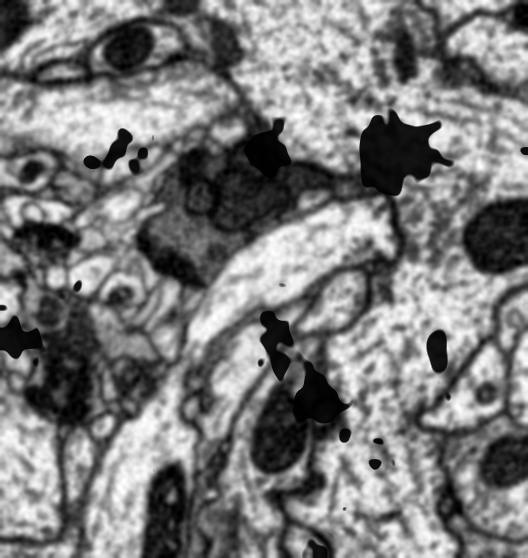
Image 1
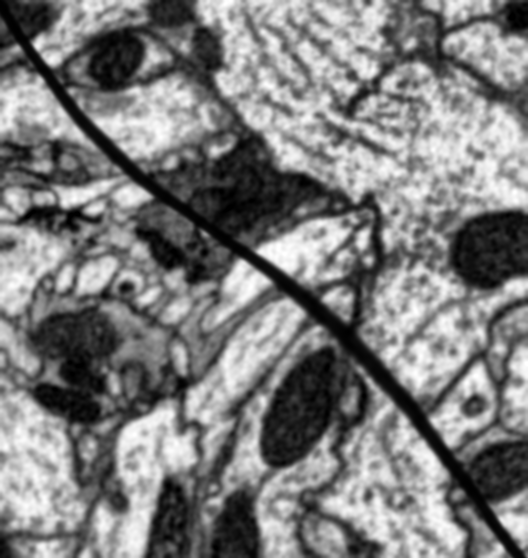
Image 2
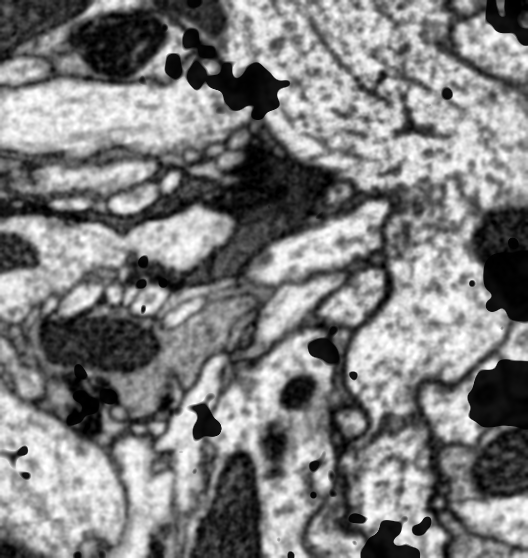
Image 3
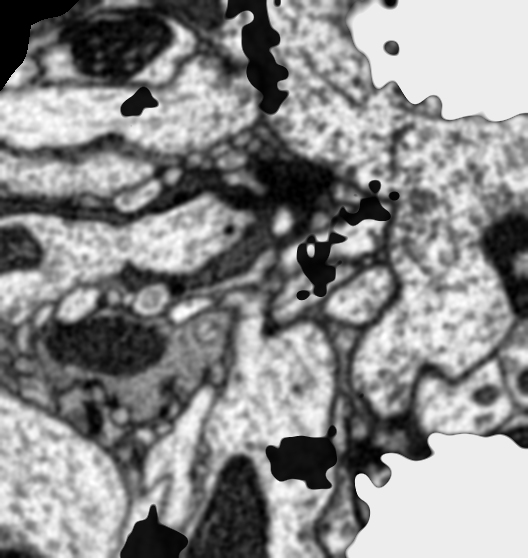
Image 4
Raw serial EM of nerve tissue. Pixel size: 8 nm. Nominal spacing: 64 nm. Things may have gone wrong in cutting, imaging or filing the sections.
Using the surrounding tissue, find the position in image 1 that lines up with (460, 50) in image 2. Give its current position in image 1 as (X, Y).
(466, 44)

